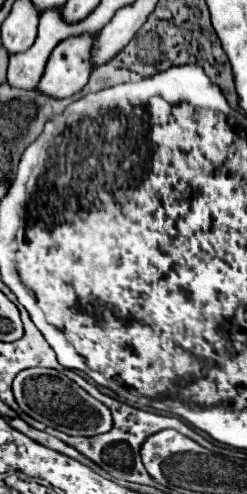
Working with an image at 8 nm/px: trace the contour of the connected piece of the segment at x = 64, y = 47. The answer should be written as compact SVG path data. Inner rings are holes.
M80 35L60 41L46 63L44 75L36 85L36 91L54 99L64 99L82 91L92 71L92 41L94 35Z

